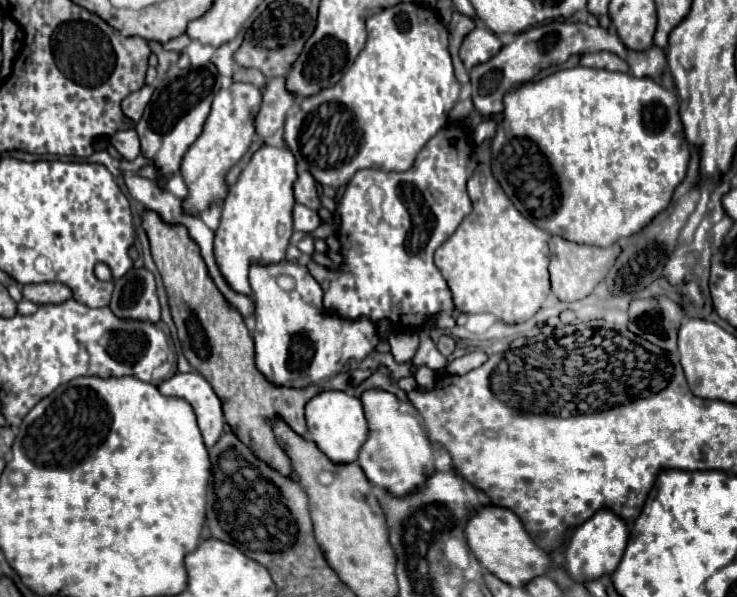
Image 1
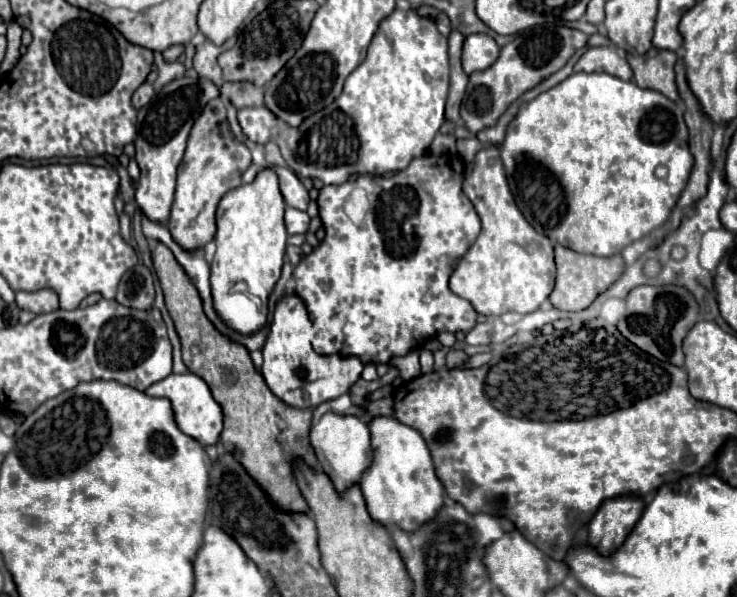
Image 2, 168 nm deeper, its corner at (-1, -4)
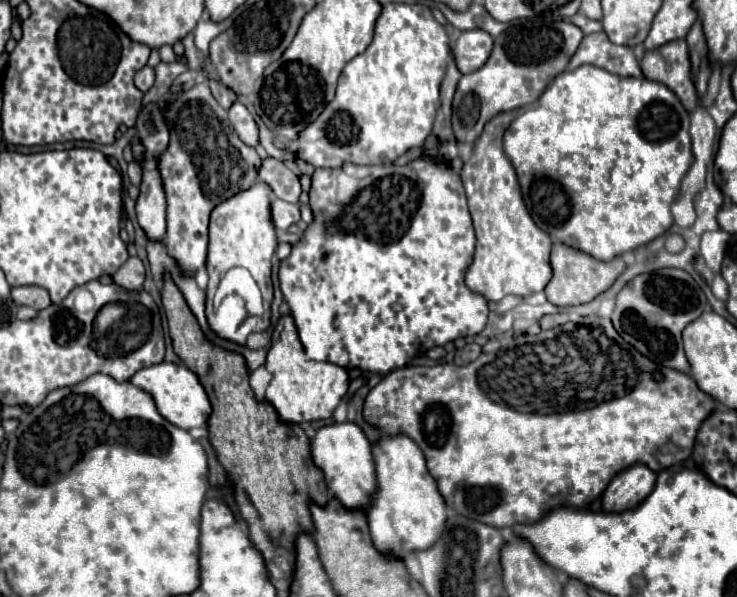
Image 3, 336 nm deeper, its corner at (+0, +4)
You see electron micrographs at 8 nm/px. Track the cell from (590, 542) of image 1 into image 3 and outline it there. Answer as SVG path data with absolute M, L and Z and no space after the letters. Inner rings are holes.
M634 464L624 472L616 474L602 496L602 508L606 512L624 512L636 508L648 492L652 492L656 482L656 472L646 464Z

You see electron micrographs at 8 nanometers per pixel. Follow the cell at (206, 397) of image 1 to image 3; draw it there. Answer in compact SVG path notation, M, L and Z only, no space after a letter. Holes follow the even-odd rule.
M160 362L148 368L142 368L140 372L136 372L130 382L138 388L142 388L144 392L148 392L158 408L158 412L174 426L190 430L190 428L206 428L208 416L212 412L212 406L208 402L208 396L198 380L198 376L194 372L190 372L186 366L178 366L178 364L170 364L170 362Z

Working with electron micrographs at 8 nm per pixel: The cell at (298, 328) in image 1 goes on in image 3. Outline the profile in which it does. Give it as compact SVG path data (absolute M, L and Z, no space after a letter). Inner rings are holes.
M282 316L274 328L272 346L266 358L266 370L272 374L266 390L266 400L276 408L276 414L286 424L302 424L330 418L348 390L348 372L342 366L314 362L306 358L292 316Z

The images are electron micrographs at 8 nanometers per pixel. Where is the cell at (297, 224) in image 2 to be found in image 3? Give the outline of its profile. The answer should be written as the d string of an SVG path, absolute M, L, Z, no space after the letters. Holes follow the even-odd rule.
M274 198L270 204L270 214L272 214L272 224L278 230L288 230L290 224L296 224L300 220L300 210L296 204L284 202Z

